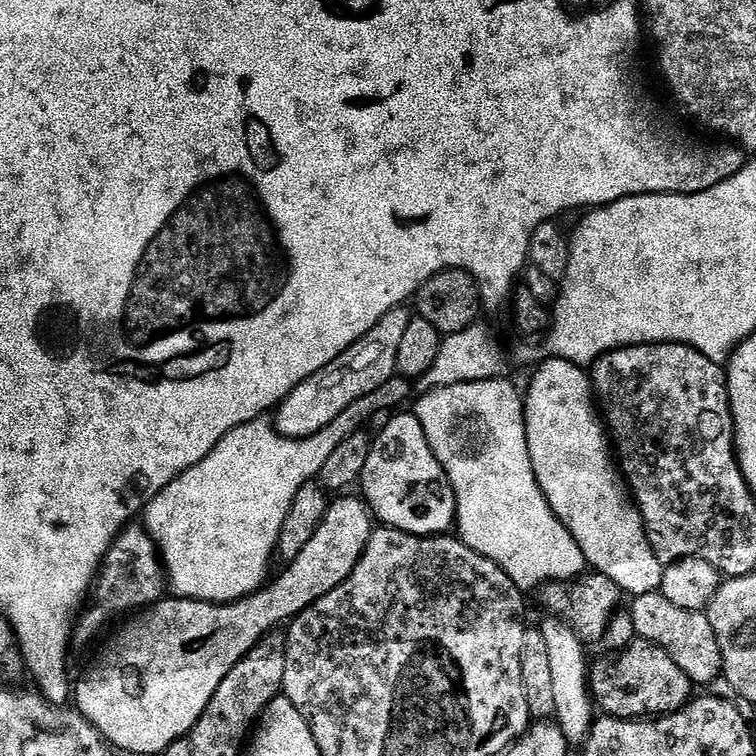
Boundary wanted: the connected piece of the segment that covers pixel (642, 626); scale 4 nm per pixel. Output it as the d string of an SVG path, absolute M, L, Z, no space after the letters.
M660 591L642 594L631 603L637 637L666 650L666 654L670 654L670 658L674 658L678 667L691 678L693 685L708 686L722 675L722 650L718 646L718 634L714 634L714 626L710 626L707 611L682 610L682 606L674 606L674 602L668 601Z

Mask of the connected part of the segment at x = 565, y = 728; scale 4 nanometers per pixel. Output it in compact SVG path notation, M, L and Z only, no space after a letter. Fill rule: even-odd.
M545 619L542 631L546 638L546 647L550 654L550 670L554 677L554 720L559 724L562 734L569 742L583 742L588 739L589 731L594 723L594 701L588 686L590 659L584 651L586 645L574 634L574 630L563 620Z

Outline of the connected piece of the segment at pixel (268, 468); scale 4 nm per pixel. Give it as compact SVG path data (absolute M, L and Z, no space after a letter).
M372 396L358 398L358 402L353 402L351 406L346 406L346 410L342 410L342 414L338 414L338 418L334 418L334 422L330 422L330 426L318 430L318 434L307 436L301 440L286 438L283 434L276 431L275 423L268 421L267 424L267 419L264 418L246 422L242 426L230 430L230 434L226 434L226 438L222 438L222 442L218 442L218 446L214 446L214 450L210 450L210 454L206 454L206 458L202 458L202 462L198 462L198 466L190 466L190 470L186 470L178 478L174 478L174 482L170 482L170 486L160 489L159 494L144 509L142 524L143 527L148 529L148 533L152 535L152 540L155 542L157 548L160 549L160 559L164 562L164 571L167 575L171 591L177 597L186 600L208 600L211 604L231 604L232 601L249 596L252 592L259 592L261 588L265 587L266 581L269 579L268 563L274 560L274 553L277 551L277 544L279 542L279 532L286 521L286 514L290 510L294 496L304 483L319 477L326 458L330 458L330 454L334 454L334 449L341 442L346 442L346 438L350 438L352 432L365 427L364 423L372 416L373 402Z

